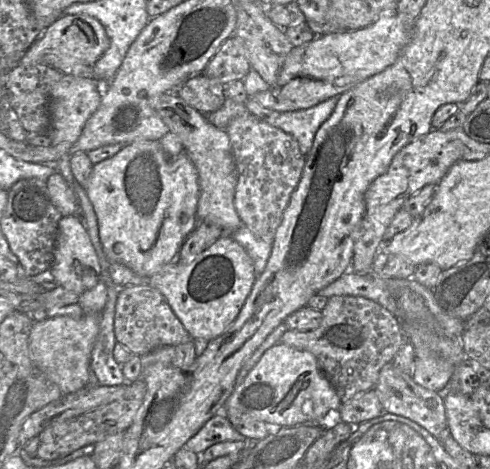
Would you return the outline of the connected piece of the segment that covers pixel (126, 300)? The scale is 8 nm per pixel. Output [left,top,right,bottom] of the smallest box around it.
[114,284,193,356]

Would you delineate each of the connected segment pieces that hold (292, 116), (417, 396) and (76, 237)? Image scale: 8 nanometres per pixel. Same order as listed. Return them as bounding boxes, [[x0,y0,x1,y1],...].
[[270,96,339,155],[374,362,450,442],[50,215,101,295]]

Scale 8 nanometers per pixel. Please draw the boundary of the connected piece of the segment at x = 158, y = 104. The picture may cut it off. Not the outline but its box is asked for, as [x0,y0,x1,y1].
[150,92,243,233]

